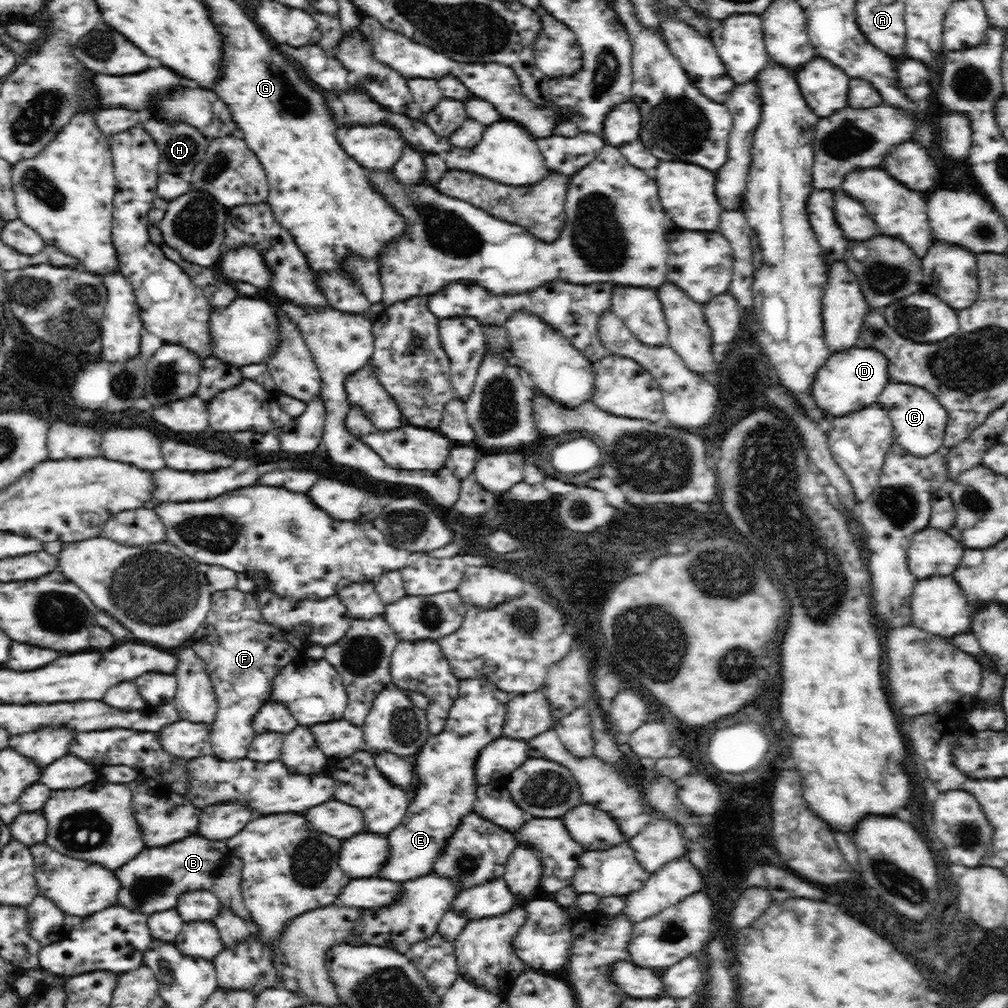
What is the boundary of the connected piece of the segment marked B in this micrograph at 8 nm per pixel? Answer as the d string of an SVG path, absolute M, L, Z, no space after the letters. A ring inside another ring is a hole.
M192 834L169 846L144 848L136 858L115 869L118 876L119 893L115 904L130 912L151 915L163 910L176 909L178 898L184 892L209 890L219 870L232 857L227 842L212 843L212 840ZM140 876L140 880L136 880Z

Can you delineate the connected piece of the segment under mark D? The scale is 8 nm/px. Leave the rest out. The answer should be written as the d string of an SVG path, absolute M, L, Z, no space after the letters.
M854 346L848 350L834 353L824 365L820 365L811 386L811 398L815 405L829 418L844 416L848 413L878 404L878 397L887 384L888 360L878 354L878 350L864 350L864 346Z

